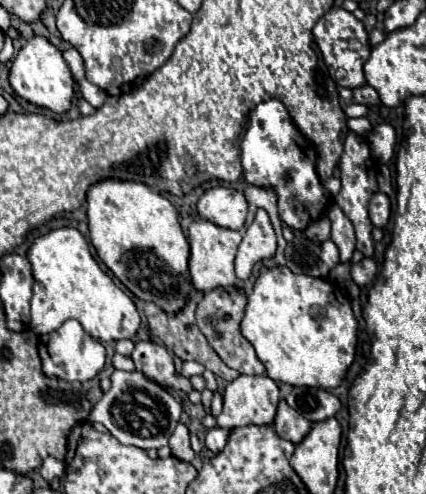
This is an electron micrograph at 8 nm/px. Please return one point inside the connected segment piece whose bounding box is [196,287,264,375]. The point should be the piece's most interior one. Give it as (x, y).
(218, 315)

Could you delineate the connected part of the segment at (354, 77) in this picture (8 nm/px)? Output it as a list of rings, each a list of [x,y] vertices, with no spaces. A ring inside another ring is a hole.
[[[332,7],[322,19],[318,19],[318,23],[312,29],[312,35],[314,35],[314,41],[316,41],[318,49],[322,51],[322,59],[326,63],[326,67],[328,67],[330,77],[334,77],[336,69],[340,69],[340,67],[346,71],[346,79],[338,81],[338,85],[348,87],[348,89],[366,85],[362,67],[364,67],[366,59],[370,57],[370,43],[368,43],[368,31],[364,29],[364,23],[362,21],[358,21],[350,11],[346,11],[342,7]],[[350,39],[360,39],[364,47],[360,51],[350,51],[348,49],[348,41]]]

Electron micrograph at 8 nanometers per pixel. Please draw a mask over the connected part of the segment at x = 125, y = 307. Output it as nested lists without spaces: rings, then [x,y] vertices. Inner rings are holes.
[[[60,227],[52,229],[46,235],[40,235],[30,245],[26,259],[32,265],[34,275],[34,297],[32,297],[32,329],[38,335],[46,335],[54,329],[58,329],[66,319],[76,319],[86,333],[90,333],[94,339],[100,341],[118,341],[118,339],[132,339],[140,327],[140,315],[134,305],[134,301],[114,285],[112,277],[106,275],[96,259],[90,255],[90,247],[82,233],[74,227]]]

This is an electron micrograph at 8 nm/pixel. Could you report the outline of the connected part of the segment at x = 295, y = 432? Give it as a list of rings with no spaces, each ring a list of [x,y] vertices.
[[[282,399],[274,417],[274,427],[282,439],[300,443],[308,435],[312,423],[306,421],[298,411],[290,409],[290,405],[286,405],[286,401]]]

